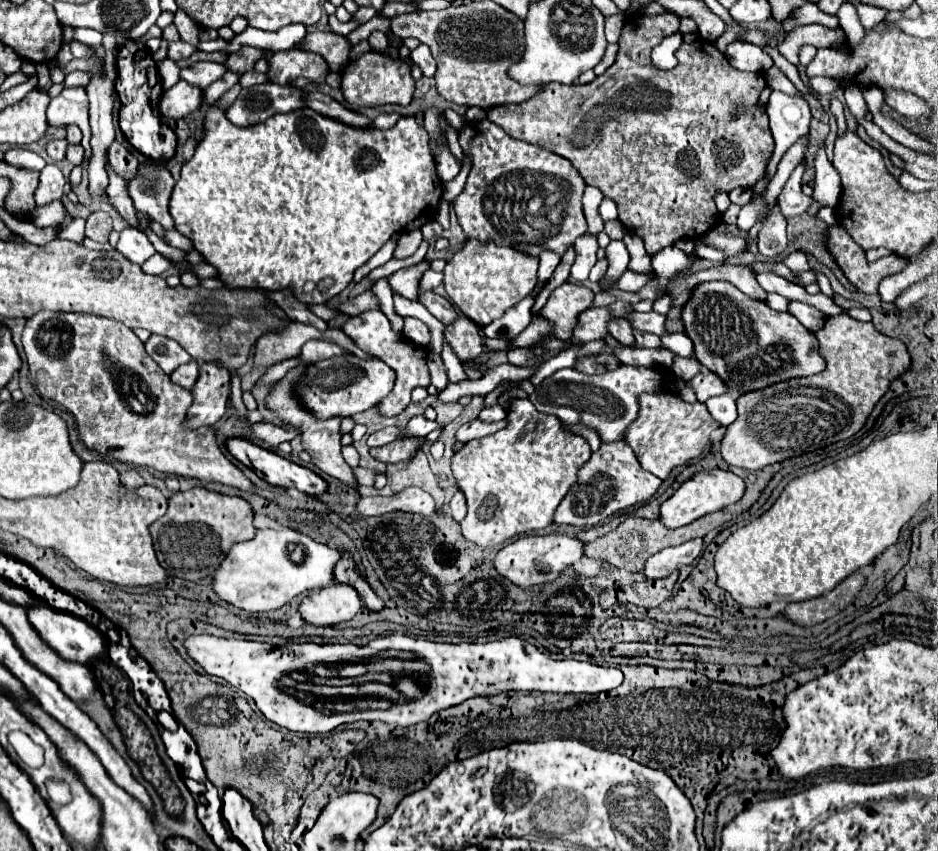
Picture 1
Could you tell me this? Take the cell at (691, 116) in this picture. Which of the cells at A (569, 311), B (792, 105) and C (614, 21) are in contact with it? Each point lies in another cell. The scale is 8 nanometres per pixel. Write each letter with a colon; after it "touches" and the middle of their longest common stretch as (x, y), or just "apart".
A: apart
B: touches (773, 140)
C: touches (621, 29)

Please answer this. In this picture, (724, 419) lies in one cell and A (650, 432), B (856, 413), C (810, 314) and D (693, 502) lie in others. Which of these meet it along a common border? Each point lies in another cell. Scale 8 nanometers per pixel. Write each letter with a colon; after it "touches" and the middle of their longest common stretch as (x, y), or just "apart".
A: touches (710, 414)
B: touches (736, 411)
C: apart
D: apart

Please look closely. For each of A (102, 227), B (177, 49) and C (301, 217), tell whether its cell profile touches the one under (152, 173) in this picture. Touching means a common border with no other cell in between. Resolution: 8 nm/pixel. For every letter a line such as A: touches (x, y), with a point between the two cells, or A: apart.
A: apart
B: apart
C: touches (168, 207)

